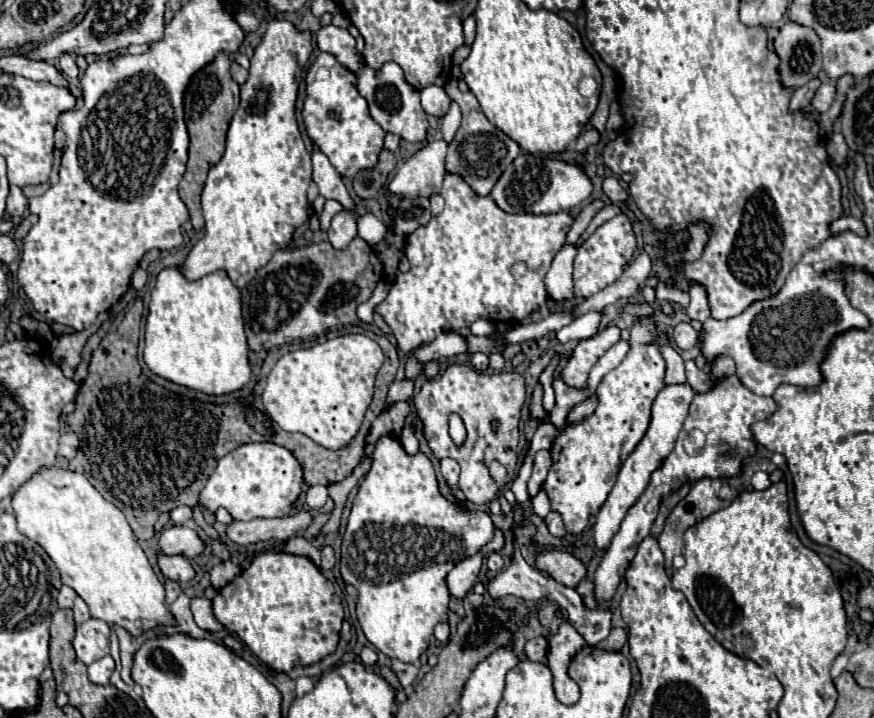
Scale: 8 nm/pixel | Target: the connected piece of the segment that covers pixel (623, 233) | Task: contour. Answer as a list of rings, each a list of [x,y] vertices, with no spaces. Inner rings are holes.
[[[620,213],[614,219],[600,225],[590,239],[578,249],[578,255],[574,259],[574,295],[576,299],[586,299],[590,295],[596,295],[604,287],[612,285],[626,269],[626,265],[632,261],[636,251],[636,237],[632,231],[630,219]]]

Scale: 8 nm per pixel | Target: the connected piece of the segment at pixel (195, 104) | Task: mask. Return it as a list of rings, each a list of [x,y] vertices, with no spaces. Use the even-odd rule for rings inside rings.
[[[218,53],[216,59],[206,65],[202,71],[198,71],[190,83],[190,89],[186,93],[184,109],[186,109],[186,125],[190,133],[190,159],[188,169],[180,181],[180,199],[186,203],[190,211],[190,223],[196,231],[204,229],[204,217],[200,207],[200,195],[204,189],[204,181],[210,169],[210,163],[218,163],[224,155],[226,145],[226,131],[232,121],[232,115],[236,111],[238,103],[232,93],[232,77],[230,77],[230,59],[226,53]]]

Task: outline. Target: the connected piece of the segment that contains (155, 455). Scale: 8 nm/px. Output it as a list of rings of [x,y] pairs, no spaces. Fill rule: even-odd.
[[[142,299],[126,313],[116,333],[108,333],[100,341],[98,349],[92,353],[88,377],[76,395],[76,411],[68,415],[70,429],[80,437],[80,449],[70,461],[70,469],[84,473],[104,499],[114,499],[138,539],[150,539],[154,535],[154,523],[160,513],[180,505],[194,507],[198,503],[198,493],[218,463],[218,453],[228,453],[238,445],[270,441],[290,449],[302,465],[306,485],[338,483],[366,457],[364,437],[368,435],[372,421],[380,415],[388,387],[398,371],[398,351],[386,337],[362,329],[364,335],[372,337],[382,347],[386,361],[376,375],[374,401],[366,411],[358,435],[348,447],[340,449],[338,455],[338,451],[326,449],[302,433],[280,429],[266,415],[262,403],[260,409],[254,403],[248,407],[202,403],[150,381],[142,373],[136,357],[140,315]],[[250,417],[256,421],[250,423]]]

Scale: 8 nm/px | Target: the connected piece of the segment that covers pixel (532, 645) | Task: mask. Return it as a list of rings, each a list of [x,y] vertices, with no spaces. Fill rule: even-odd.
[[[544,635],[534,637],[526,643],[526,655],[530,661],[544,661],[546,659],[546,649],[548,649],[548,641]]]

